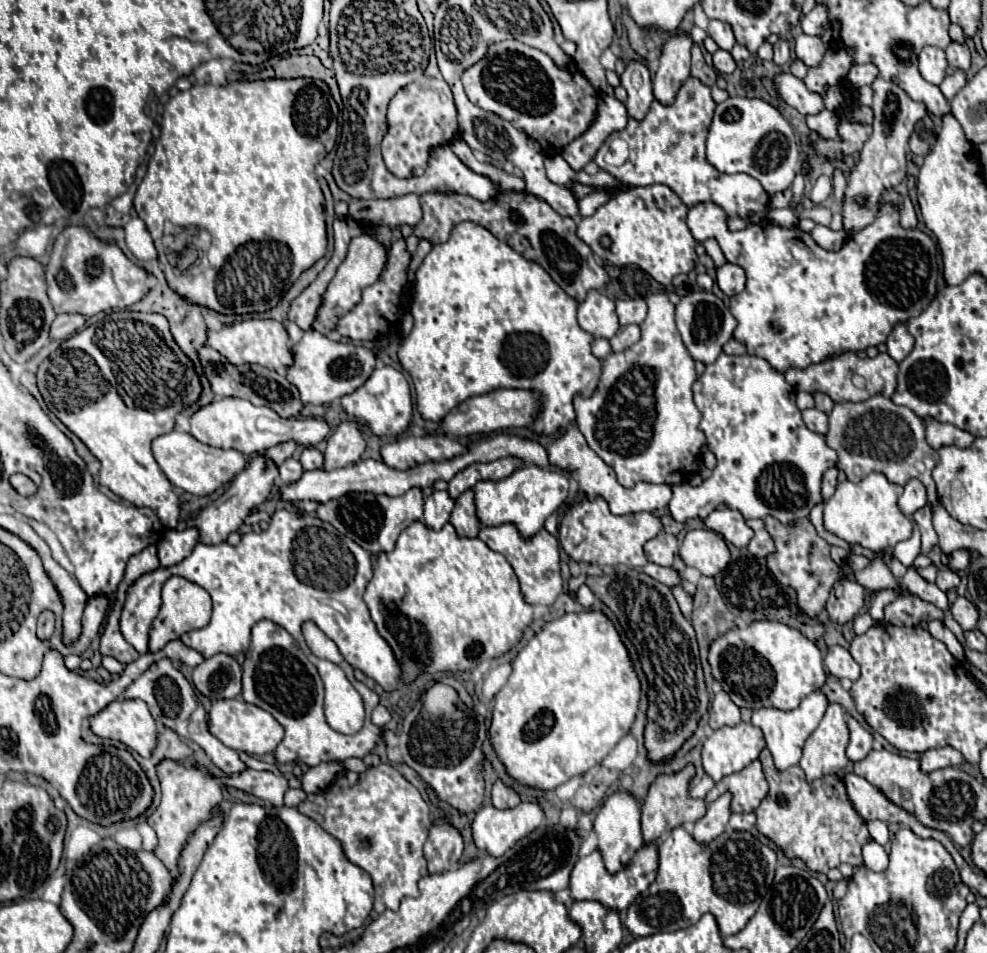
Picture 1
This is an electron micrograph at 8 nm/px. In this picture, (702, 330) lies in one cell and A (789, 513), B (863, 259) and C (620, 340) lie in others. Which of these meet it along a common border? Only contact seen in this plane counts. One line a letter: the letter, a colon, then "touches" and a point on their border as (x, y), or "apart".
A: touches (714, 360)
B: touches (734, 319)
C: apart

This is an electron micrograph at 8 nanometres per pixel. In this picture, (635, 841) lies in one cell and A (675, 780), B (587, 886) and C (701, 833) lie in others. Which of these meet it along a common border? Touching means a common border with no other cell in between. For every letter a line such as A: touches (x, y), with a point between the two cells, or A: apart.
A: touches (640, 824)
B: touches (620, 868)
C: apart

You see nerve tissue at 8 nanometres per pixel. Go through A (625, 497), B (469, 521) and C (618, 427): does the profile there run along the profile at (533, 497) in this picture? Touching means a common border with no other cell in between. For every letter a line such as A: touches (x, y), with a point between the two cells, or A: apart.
A: touches (565, 473)
B: touches (475, 508)
C: apart

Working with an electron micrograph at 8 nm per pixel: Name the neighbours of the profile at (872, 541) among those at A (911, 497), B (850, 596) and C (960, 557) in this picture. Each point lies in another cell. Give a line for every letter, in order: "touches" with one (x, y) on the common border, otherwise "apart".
A: touches (899, 505)
B: apart
C: apart

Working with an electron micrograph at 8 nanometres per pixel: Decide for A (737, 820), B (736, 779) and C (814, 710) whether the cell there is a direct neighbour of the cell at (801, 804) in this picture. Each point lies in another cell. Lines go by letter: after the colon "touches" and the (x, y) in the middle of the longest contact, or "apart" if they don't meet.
A: touches (756, 818)
B: touches (767, 782)
C: touches (775, 763)

